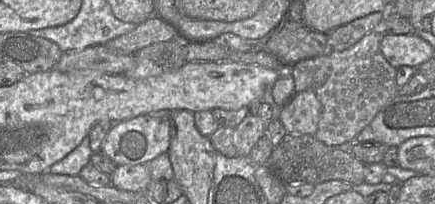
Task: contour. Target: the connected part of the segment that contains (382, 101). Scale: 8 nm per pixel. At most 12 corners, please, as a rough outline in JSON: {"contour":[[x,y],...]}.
{"contour":[[382,32],[288,69],[321,104],[315,138],[354,141],[398,94]]}

